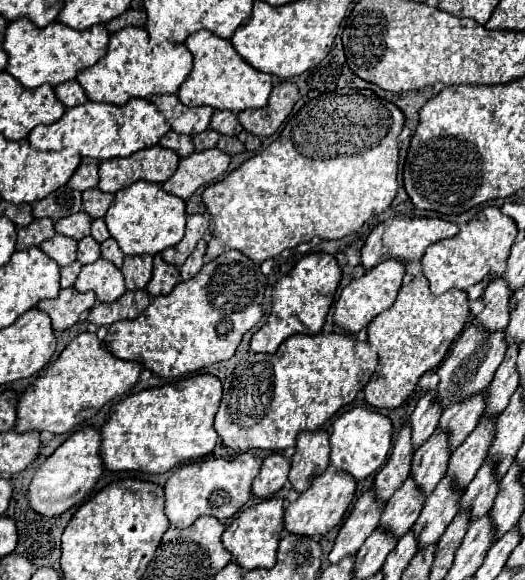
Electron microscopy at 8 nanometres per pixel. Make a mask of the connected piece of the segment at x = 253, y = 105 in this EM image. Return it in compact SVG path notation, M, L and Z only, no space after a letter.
M197 31L187 37L187 49L193 53L193 71L179 87L179 101L187 107L209 105L213 109L227 109L239 113L243 109L259 109L267 103L273 89L271 75L253 69L233 49L231 41L221 39L209 31Z

